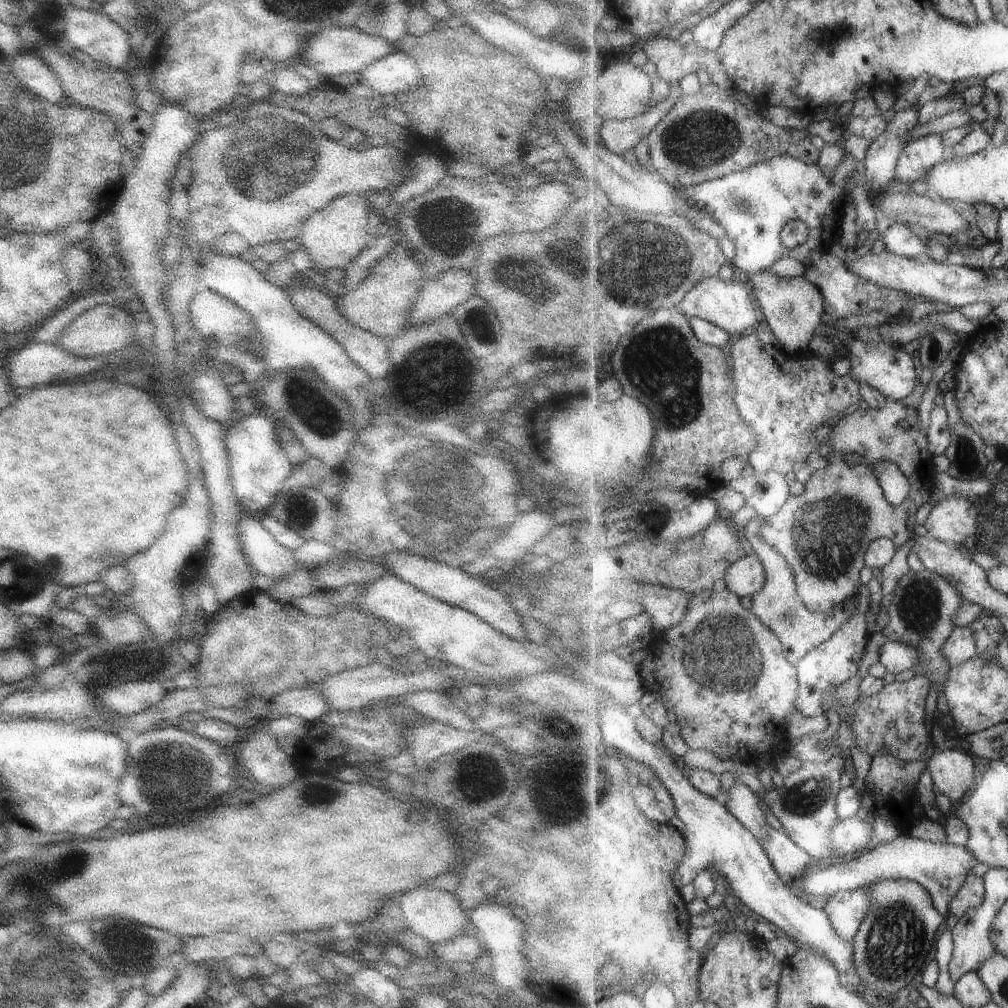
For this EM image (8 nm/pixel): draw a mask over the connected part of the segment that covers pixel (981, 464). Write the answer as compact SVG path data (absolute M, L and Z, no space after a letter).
M961 419L950 432L951 444L944 452L947 460L951 462L947 474L962 481L979 478L989 466L983 437L971 425L961 422Z

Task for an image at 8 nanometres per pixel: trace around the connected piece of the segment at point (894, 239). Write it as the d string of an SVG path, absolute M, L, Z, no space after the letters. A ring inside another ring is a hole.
M892 224L879 234L887 251L907 259L927 260L930 249L926 240L919 237L905 224Z

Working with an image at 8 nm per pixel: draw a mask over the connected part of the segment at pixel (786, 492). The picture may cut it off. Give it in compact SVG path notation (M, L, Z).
M749 463L738 478L727 484L745 498L746 504L756 510L757 516L764 519L773 516L791 495L790 483L783 473L757 472Z

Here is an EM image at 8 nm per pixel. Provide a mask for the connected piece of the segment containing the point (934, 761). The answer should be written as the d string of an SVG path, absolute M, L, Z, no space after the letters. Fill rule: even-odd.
M935 750L928 760L927 770L932 778L933 790L949 798L956 807L975 782L977 762L972 753Z

